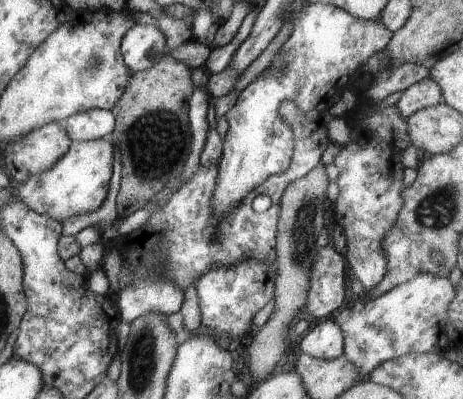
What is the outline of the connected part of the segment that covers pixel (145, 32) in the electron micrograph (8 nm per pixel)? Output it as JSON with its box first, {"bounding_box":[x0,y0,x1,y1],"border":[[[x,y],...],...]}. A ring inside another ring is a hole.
{"bounding_box":[120,23,167,74],"border":[[[137,23],[123,36],[120,51],[131,74],[149,70],[167,54],[166,36],[157,27]]]}

